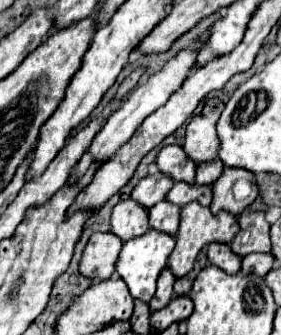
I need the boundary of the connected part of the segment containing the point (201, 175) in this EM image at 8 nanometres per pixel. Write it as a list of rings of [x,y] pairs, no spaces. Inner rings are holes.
[[[219,159],[199,163],[199,165],[197,165],[195,183],[199,183],[199,185],[203,185],[203,183],[213,183],[213,181],[223,173],[223,167],[225,167],[225,165],[223,165]]]

